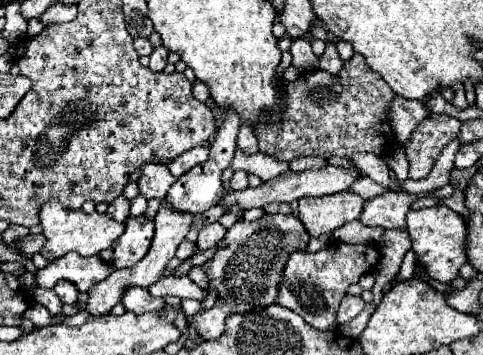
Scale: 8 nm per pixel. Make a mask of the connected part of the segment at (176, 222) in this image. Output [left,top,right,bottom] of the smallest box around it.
[86,206,194,314]

